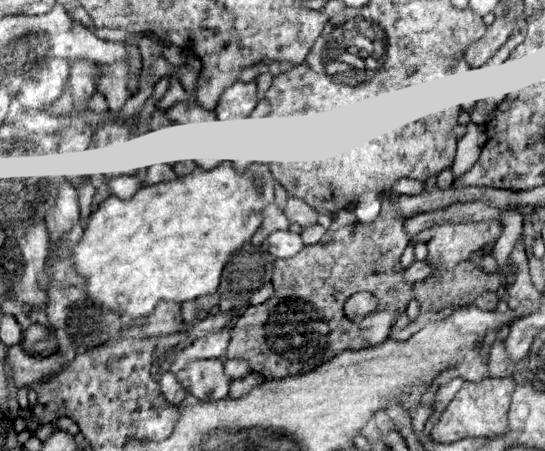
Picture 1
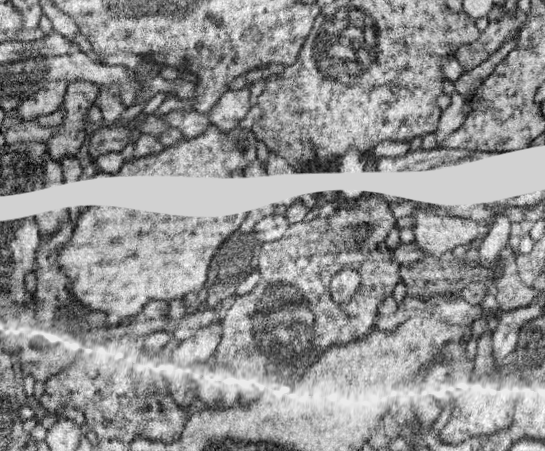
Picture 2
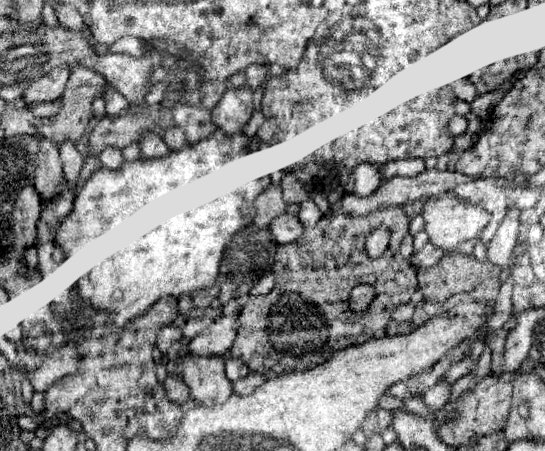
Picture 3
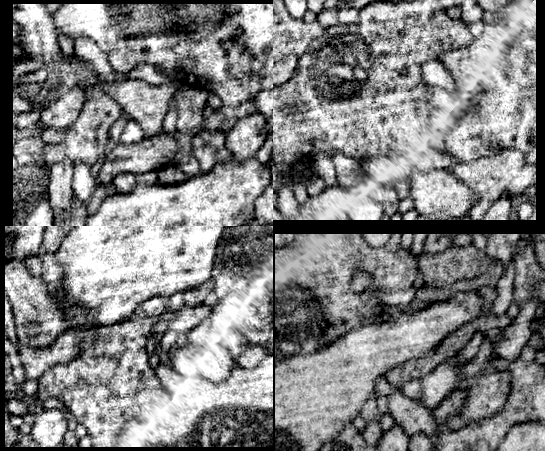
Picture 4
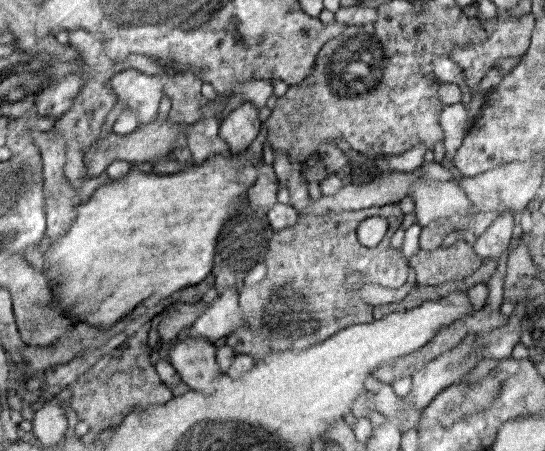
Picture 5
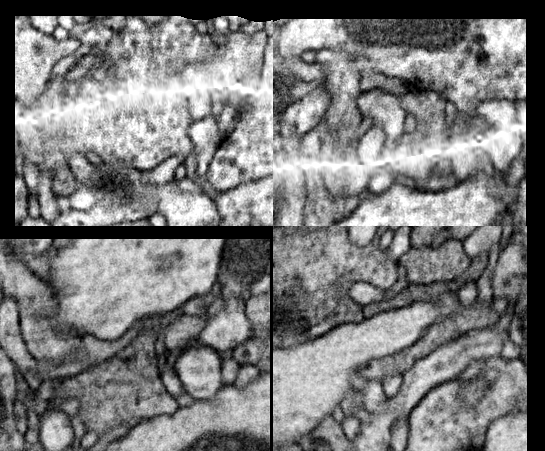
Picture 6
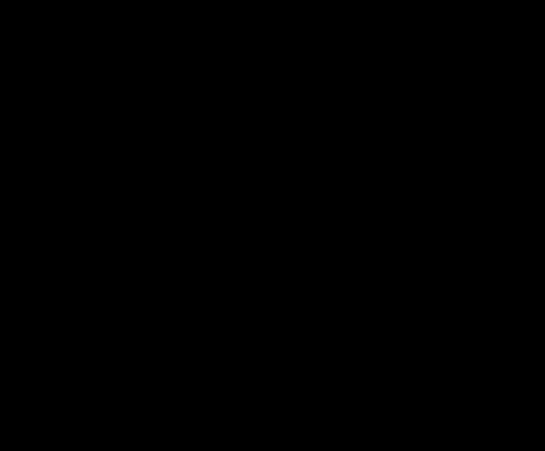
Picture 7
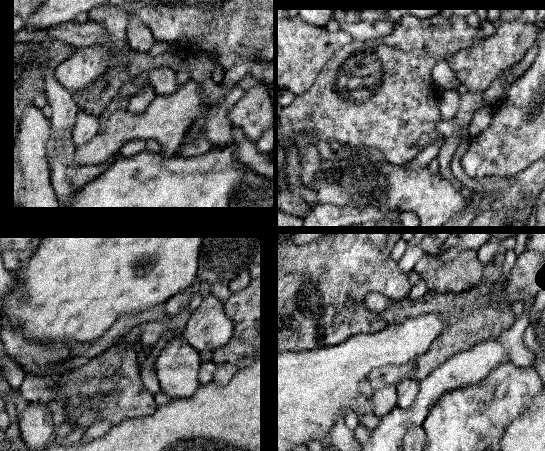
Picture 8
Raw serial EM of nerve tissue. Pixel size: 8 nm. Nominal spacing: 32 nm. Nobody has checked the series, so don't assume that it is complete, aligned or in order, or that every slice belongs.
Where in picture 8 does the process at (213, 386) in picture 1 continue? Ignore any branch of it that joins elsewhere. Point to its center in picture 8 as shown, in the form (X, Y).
(178, 365)

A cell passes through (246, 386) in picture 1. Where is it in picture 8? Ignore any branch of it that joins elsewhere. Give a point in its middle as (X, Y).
(224, 372)

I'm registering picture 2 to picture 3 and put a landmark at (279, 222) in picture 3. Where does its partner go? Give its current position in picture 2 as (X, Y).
(266, 221)

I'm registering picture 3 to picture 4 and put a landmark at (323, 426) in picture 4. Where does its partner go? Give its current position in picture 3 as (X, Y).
(322, 438)

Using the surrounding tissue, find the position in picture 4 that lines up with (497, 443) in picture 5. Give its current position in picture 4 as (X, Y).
(505, 444)

